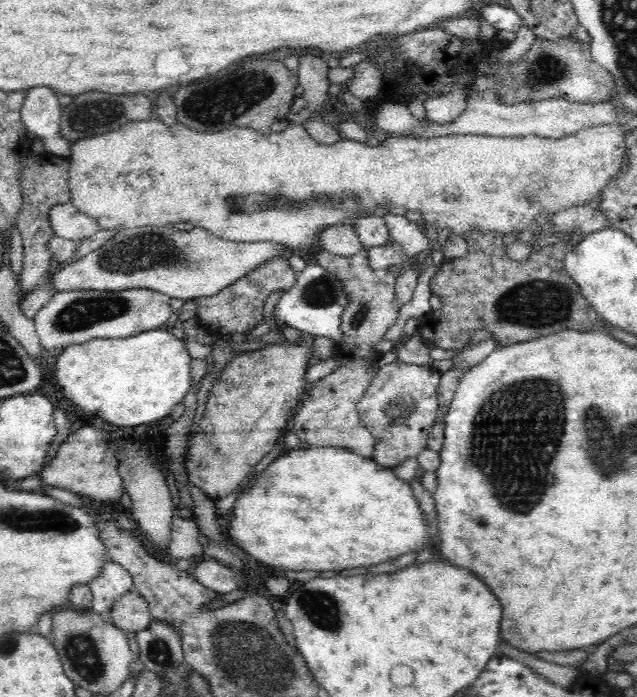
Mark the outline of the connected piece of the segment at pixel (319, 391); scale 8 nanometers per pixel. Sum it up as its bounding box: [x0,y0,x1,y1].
[289,247,400,457]

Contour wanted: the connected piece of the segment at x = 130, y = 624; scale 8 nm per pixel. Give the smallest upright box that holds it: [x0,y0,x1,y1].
[107,590,153,633]

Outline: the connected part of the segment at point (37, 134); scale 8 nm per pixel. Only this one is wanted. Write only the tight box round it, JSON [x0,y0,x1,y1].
[20,86,71,158]

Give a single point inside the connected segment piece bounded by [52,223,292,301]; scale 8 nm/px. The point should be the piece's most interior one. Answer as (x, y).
(192, 264)

